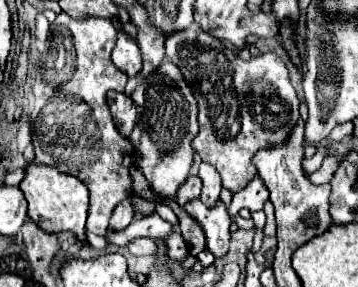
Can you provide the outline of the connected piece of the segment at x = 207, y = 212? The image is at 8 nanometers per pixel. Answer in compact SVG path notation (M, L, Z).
M200 199L184 205L184 209L202 225L208 241L208 251L222 259L228 253L230 247L230 215L222 201L216 203L216 207L206 207Z

